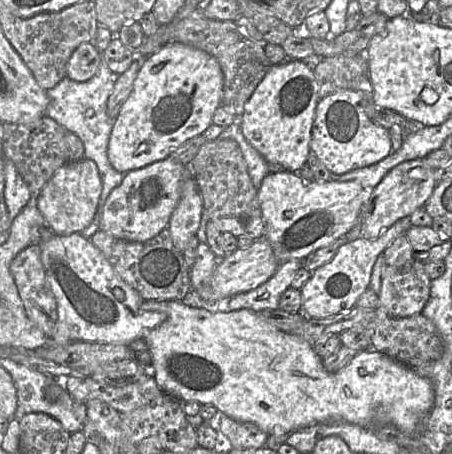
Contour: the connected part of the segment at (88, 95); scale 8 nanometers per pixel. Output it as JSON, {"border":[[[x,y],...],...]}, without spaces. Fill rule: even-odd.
{"border":[[[102,54],[99,68],[91,79],[78,82],[65,77],[54,88],[47,91],[49,102],[45,115],[76,134],[82,140],[84,144],[84,158],[96,163],[102,180],[102,192],[95,218],[81,232],[87,238],[91,238],[98,231],[102,208],[112,190],[120,185],[125,175],[114,169],[107,154],[109,139],[114,126],[114,119],[107,114],[107,101],[118,77],[119,75],[109,70]]]}

